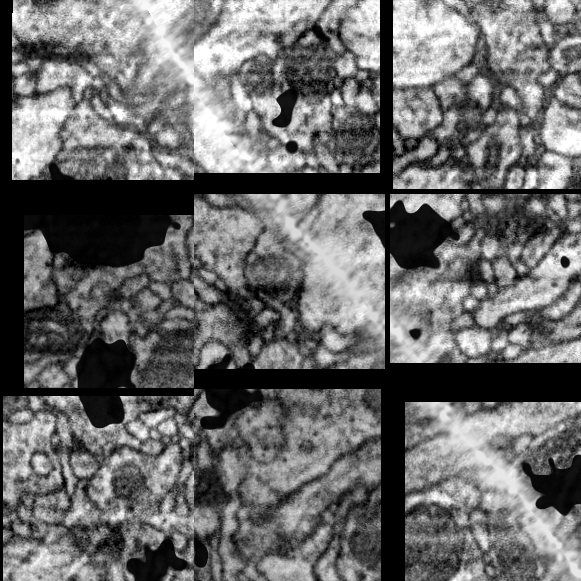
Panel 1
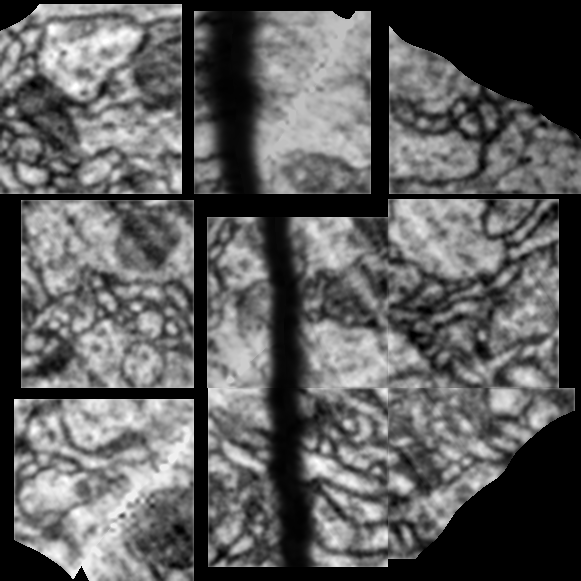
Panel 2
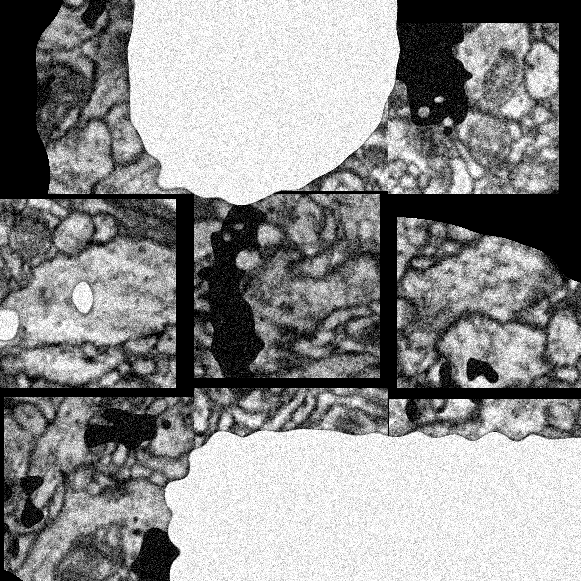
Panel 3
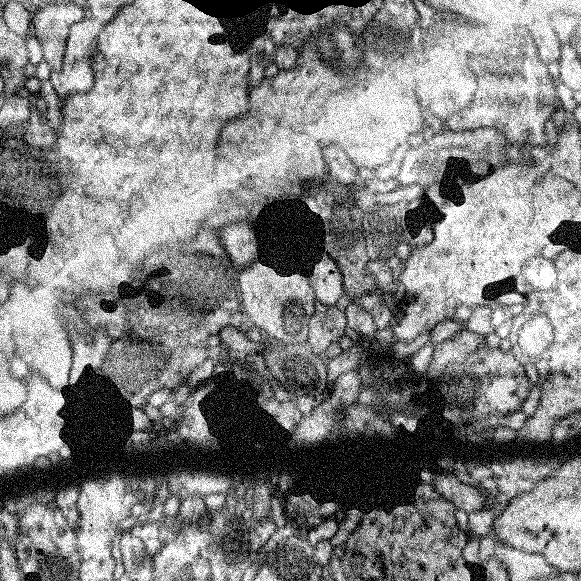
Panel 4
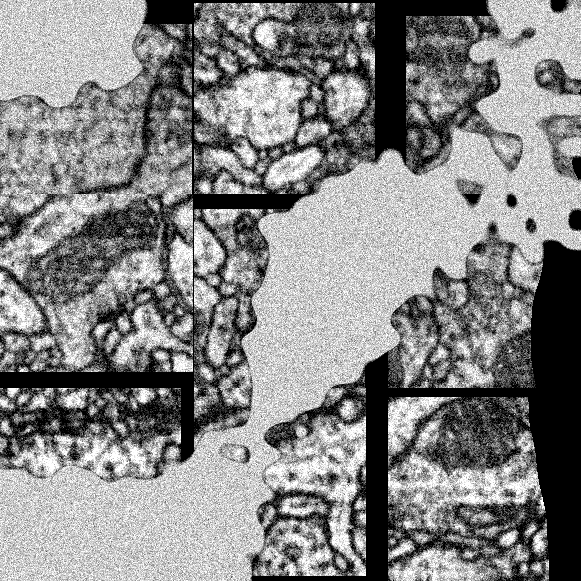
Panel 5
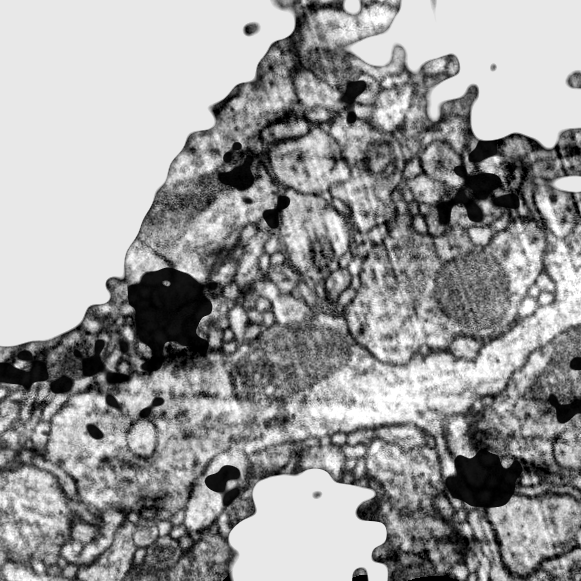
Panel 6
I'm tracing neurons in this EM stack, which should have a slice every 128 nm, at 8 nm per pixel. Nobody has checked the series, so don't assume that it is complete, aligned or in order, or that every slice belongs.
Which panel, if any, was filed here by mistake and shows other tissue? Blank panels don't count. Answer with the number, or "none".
none

